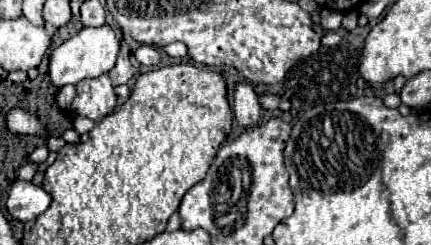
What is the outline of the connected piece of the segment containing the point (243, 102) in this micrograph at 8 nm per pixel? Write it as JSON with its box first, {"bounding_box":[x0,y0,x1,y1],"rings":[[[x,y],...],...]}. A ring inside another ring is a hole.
{"bounding_box":[234,83,260,127],"rings":[[[238,83],[234,91],[234,117],[240,127],[254,127],[260,119],[260,103],[254,89],[246,83]]]}

